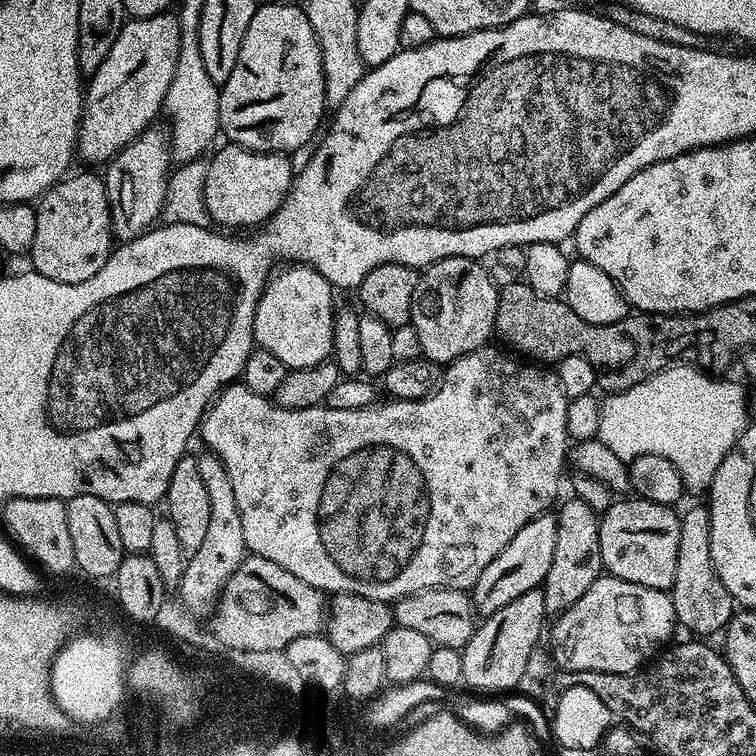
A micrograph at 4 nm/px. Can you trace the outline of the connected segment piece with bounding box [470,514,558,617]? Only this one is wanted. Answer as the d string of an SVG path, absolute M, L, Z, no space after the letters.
M555 515L535 516L530 522L526 522L526 526L522 526L522 530L518 530L518 534L514 534L514 538L506 542L494 562L490 562L486 570L482 570L482 574L472 585L470 595L477 613L481 617L489 616L502 610L506 602L514 602L514 598L522 598L522 594L540 588L550 570L550 562L554 562L554 542L557 538Z

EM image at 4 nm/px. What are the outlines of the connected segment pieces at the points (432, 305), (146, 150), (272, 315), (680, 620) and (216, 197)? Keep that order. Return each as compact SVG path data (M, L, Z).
M451 256L429 264L419 273L410 323L418 330L423 359L444 366L493 339L498 290L488 277L488 268L480 264L479 259L470 256Z
M156 126L149 127L148 131L129 142L108 161L103 169L102 179L112 211L112 231L117 241L127 242L138 238L161 219L169 175L170 140Z
M288 266L264 285L252 323L252 334L259 347L270 350L289 370L313 368L333 355L332 336L334 286L311 266Z
M707 507L688 508L680 516L680 533L678 534L678 570L674 574L674 582L670 589L674 614L676 615L677 625L685 628L688 634L696 638L712 638L715 634L723 633L728 627L734 615L734 601L730 590L718 578L716 567L710 554L710 530L712 529L712 518Z
M229 143L213 159L209 159L204 188L204 210L209 221L217 220L228 230L240 230L243 224L263 225L280 209L280 204L294 179L294 167L287 155L254 152Z

